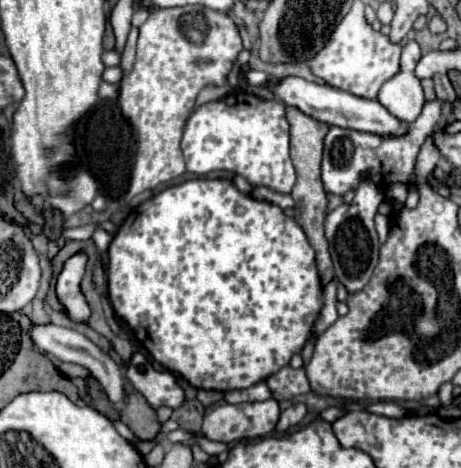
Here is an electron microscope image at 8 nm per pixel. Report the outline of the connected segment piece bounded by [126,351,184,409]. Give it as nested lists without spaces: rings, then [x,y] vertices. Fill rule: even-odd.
[[[136,351],[128,363],[126,377],[138,393],[156,409],[168,405],[172,409],[184,403],[184,391],[170,371],[156,371],[142,351]]]

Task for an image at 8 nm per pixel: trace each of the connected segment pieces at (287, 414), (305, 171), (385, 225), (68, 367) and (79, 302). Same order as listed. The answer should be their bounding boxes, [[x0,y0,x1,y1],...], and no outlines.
[[276,403,306,433],[252,107,334,285],[376,215,390,243],[60,363,90,377],[56,251,90,323]]

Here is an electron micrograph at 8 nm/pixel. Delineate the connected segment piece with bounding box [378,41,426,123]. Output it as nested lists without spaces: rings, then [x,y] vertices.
[[[414,41],[406,43],[400,57],[400,71],[392,79],[388,79],[378,93],[378,101],[390,113],[394,113],[394,117],[406,123],[414,121],[420,115],[422,105],[426,101],[420,79],[414,75],[414,69],[420,57],[422,55],[420,55],[418,43]]]

